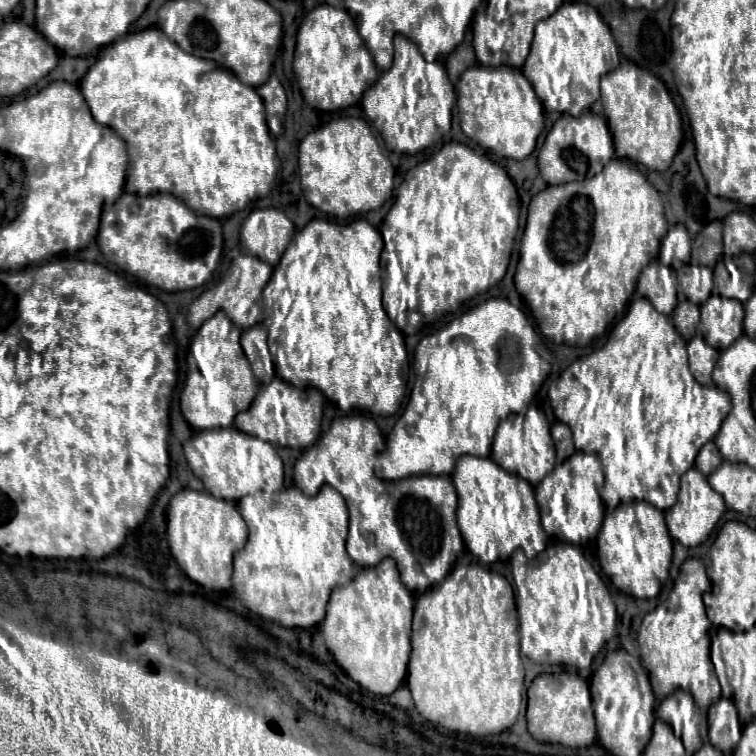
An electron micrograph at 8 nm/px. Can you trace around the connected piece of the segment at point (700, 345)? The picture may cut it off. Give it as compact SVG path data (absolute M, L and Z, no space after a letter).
M696 335L690 339L688 343L688 357L690 357L690 373L694 375L694 379L698 379L698 383L712 387L712 369L718 361L718 351L714 351L710 345L706 345L706 341L702 339L702 335Z

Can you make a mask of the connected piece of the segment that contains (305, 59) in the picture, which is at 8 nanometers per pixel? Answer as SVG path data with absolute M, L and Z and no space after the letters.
M318 5L300 25L294 53L294 73L306 103L320 111L336 111L358 103L366 87L378 79L378 69L356 31L354 19L346 9L332 5Z

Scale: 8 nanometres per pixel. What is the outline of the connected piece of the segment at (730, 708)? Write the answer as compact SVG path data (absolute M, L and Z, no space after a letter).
M720 699L708 709L708 737L720 751L732 751L740 739L736 707L730 699Z

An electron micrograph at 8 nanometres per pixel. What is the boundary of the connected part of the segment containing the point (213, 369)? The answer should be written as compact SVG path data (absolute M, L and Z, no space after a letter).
M218 311L192 339L187 358L186 387L180 393L180 409L194 430L230 427L234 417L254 401L258 383L240 347L240 333L242 331L222 311Z

